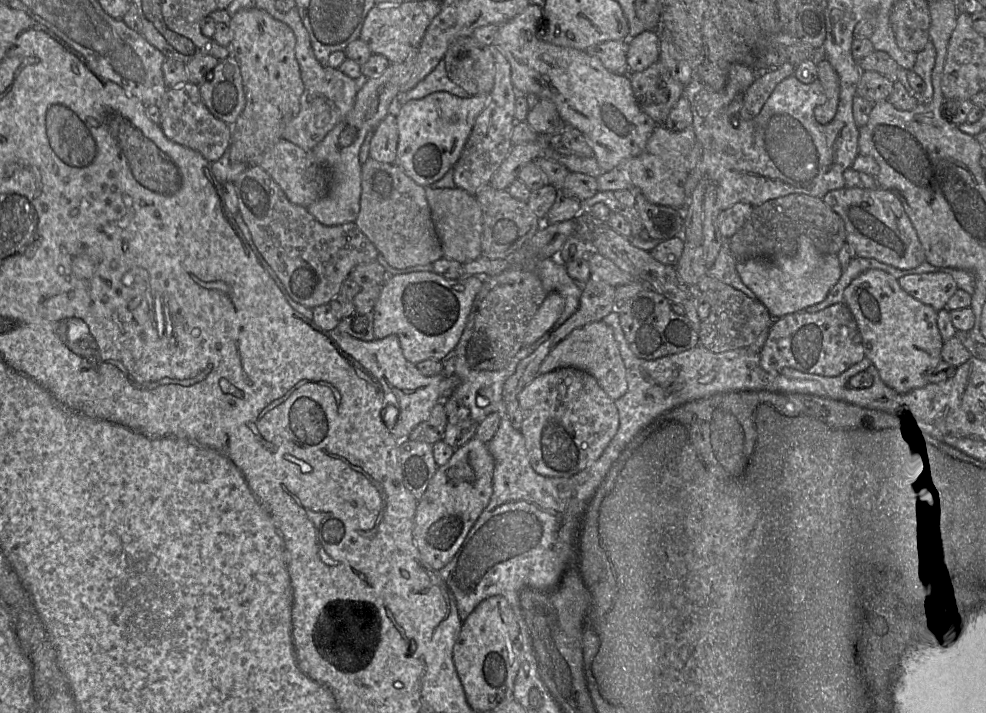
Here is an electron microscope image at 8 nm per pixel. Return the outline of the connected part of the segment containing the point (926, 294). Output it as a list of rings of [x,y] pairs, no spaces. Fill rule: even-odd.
[[[942,271],[910,274],[896,279],[905,292],[937,312],[945,309],[948,300],[958,290],[953,277]]]

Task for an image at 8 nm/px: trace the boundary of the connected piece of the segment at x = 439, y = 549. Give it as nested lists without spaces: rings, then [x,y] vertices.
[[[476,437],[455,449],[448,462],[437,468],[425,493],[418,501],[413,527],[414,542],[423,561],[432,569],[440,570],[453,558],[468,532],[487,507],[493,493],[493,471],[494,459],[487,448],[487,443]]]

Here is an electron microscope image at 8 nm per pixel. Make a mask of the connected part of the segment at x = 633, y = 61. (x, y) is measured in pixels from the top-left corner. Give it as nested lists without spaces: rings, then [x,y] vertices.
[[[644,30],[635,37],[629,37],[627,64],[630,72],[640,72],[659,61],[659,40],[660,35],[656,30]]]

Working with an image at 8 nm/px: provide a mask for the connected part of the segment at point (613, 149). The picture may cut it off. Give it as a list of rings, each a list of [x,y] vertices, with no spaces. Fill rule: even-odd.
[[[533,3],[522,13],[499,25],[492,45],[508,60],[512,83],[518,95],[535,94],[539,98],[552,101],[562,122],[575,127],[586,137],[593,149],[593,156],[604,173],[613,170],[621,162],[641,154],[657,124],[640,109],[632,91],[629,75],[609,71],[598,58],[584,50],[556,46],[539,39],[540,32],[545,32],[546,26],[542,7]]]

